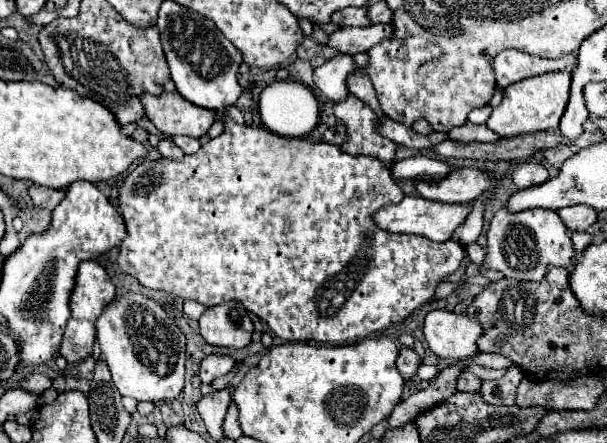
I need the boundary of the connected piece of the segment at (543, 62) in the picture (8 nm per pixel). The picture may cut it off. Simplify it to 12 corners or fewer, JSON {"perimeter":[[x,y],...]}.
{"perimeter":[[505,49],[495,57],[497,85],[571,69],[575,55],[543,59]]}

